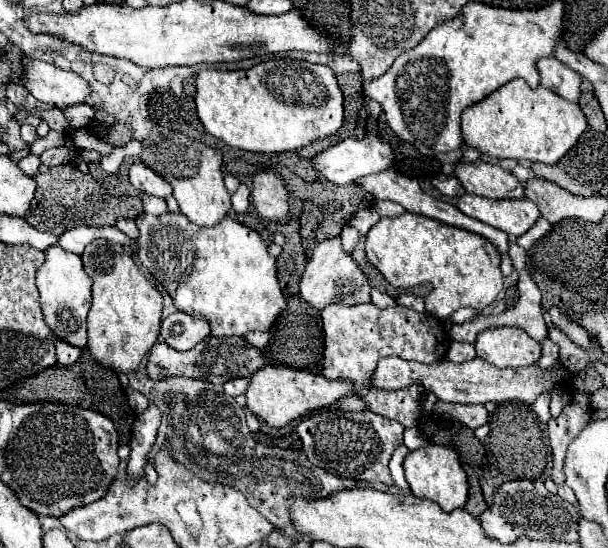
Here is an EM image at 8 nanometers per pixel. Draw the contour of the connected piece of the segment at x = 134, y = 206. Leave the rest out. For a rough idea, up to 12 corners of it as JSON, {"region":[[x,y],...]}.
{"region":[[75,164],[39,166],[25,220],[63,234],[143,212]]}

